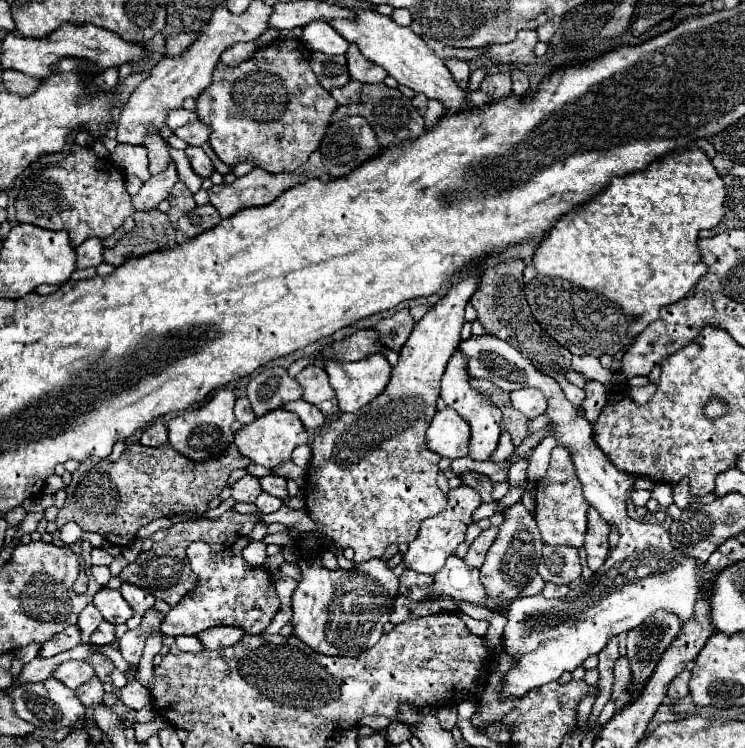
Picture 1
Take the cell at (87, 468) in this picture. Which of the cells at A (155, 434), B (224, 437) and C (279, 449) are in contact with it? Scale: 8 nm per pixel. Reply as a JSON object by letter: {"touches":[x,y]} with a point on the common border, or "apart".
{"A":{"touches":[152,446]},"B":{"touches":[192,459]},"C":{"touches":[242,453]}}

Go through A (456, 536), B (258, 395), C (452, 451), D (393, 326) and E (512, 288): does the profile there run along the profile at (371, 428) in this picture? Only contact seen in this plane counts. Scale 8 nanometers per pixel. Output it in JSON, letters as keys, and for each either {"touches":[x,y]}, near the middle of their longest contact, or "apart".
{"A":{"touches":[430,517]},"B":"apart","C":{"touches":[425,440]},"D":{"touches":[408,337]},"E":{"touches":[475,289]}}

